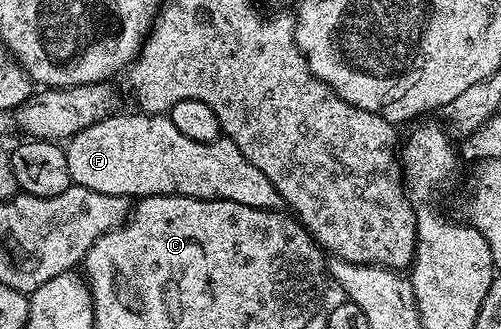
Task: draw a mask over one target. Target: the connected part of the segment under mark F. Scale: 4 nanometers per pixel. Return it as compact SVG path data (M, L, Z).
M132 112L107 116L69 138L64 150L72 184L103 195L130 199L179 195L243 203L256 209L277 211L282 208L275 183L271 183L271 179L267 179L267 175L263 175L228 137L222 135L211 143L199 143L187 139L168 115Z

